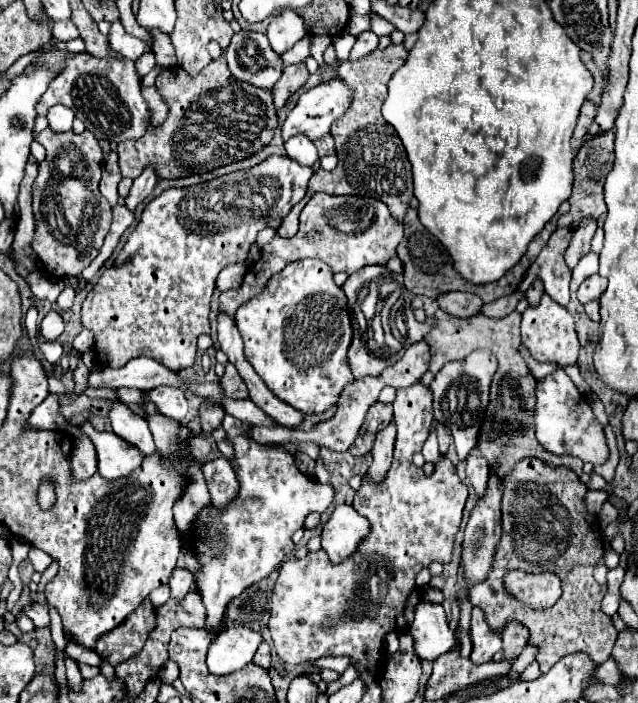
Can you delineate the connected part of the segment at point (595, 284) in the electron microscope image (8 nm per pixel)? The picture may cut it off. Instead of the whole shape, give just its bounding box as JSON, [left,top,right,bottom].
[578,274,606,304]

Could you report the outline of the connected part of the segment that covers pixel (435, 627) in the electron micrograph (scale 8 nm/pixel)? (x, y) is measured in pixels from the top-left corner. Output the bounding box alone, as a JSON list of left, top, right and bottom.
[408,600,458,662]

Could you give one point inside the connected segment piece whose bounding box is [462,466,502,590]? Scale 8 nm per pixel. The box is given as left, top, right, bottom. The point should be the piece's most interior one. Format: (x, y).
(483, 531)

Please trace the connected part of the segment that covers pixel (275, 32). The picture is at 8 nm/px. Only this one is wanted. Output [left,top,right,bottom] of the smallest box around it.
[266,10,306,54]

